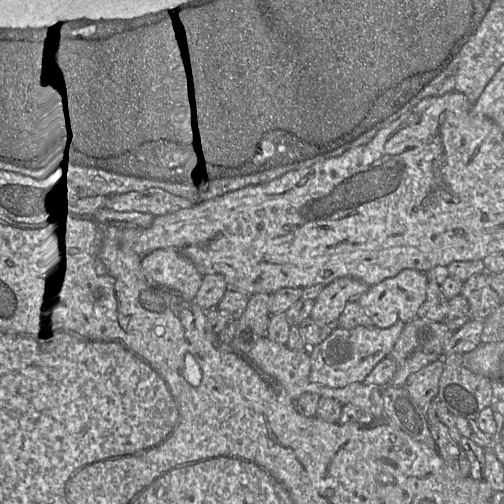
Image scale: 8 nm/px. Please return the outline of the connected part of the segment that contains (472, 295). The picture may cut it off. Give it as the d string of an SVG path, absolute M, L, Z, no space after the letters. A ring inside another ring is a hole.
M486 272L476 274L464 282L461 294L469 303L472 320L485 320L503 302L489 285L488 276Z

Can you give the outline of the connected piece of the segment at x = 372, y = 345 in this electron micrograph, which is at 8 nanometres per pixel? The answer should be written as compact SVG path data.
M402 322L389 328L336 327L325 340L307 349L311 361L309 380L330 388L343 388L352 383L363 383L374 367L391 353L404 327L405 323Z

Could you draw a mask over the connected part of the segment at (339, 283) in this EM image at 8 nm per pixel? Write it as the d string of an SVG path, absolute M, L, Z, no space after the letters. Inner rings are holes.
M341 277L324 286L310 317L318 324L335 323L348 303L357 302L370 286L356 278Z

